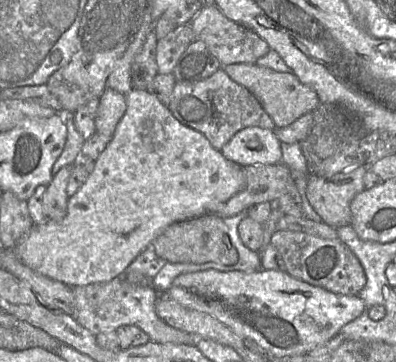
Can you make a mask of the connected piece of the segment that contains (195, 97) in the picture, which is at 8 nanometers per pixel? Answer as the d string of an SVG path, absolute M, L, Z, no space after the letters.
M222 68L199 82L176 82L168 108L178 121L201 132L219 151L243 128L277 128L258 99L247 88L232 80Z

